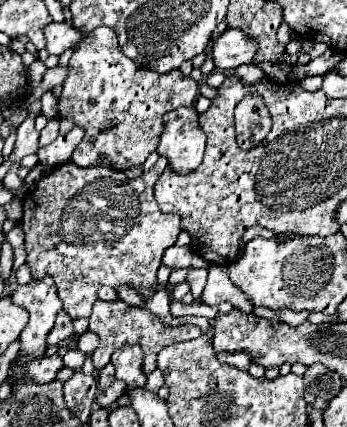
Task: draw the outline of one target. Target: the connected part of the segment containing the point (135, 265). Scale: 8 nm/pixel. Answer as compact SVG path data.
M160 157L150 171L130 179L122 171L106 167L78 167L72 161L66 161L24 195L24 215L20 223L26 233L26 263L32 271L32 277L40 279L46 273L54 277L64 311L72 319L90 317L92 305L98 299L98 289L104 285L116 289L126 283L144 299L150 299L158 291L156 269L160 267L164 251L174 245L178 231L182 229L180 217L162 213L154 199L154 183L164 169L166 161Z

